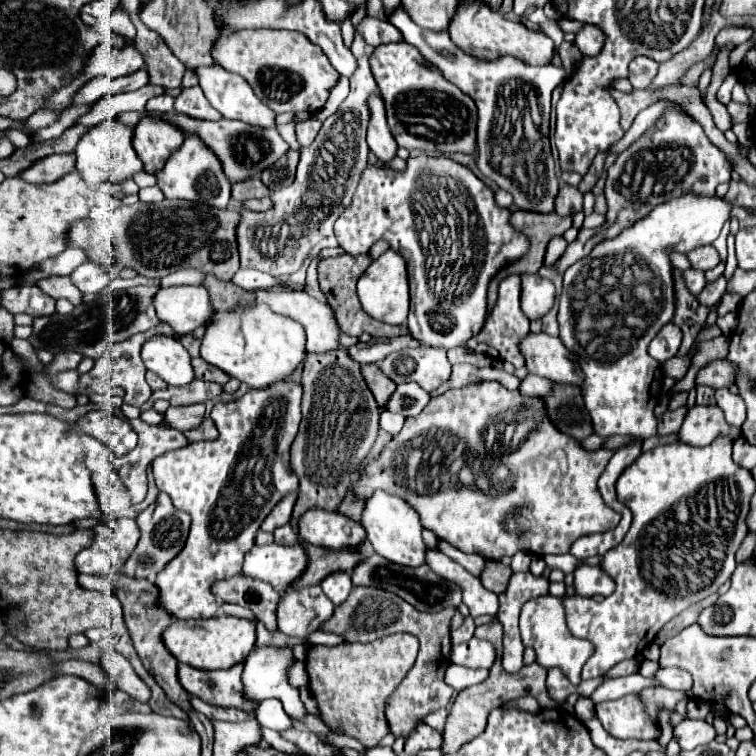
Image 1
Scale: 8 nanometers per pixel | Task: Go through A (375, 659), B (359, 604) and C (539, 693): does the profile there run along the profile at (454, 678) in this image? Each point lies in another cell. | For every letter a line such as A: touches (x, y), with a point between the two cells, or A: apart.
A: apart
B: touches (446, 681)
C: touches (474, 684)

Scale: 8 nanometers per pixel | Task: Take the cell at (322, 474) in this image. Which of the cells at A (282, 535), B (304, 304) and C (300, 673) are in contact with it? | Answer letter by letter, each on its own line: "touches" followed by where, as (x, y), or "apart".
A: touches (292, 528)
B: touches (323, 351)
C: apart

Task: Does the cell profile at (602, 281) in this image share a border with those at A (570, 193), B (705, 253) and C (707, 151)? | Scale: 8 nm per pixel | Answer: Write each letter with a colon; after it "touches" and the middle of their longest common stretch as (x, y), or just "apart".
A: apart
B: touches (698, 247)
C: touches (634, 221)

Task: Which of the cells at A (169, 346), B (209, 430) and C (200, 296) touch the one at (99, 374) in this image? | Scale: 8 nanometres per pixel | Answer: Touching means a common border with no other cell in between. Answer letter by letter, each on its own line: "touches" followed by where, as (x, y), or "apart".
A: touches (145, 342)
B: apart
C: touches (169, 325)

